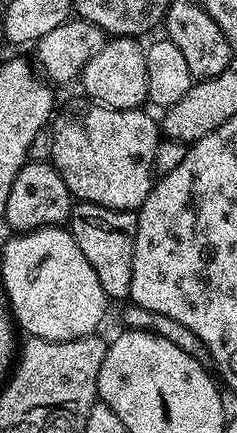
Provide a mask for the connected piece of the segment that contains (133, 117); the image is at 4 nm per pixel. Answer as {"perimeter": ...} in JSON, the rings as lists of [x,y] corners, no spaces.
{"perimeter":[[[78,98],[72,104],[67,104],[58,109],[54,113],[53,119],[49,124],[51,134],[51,158],[50,163],[55,165],[55,169],[61,174],[61,178],[65,182],[65,186],[69,186],[72,197],[76,201],[84,204],[96,204],[97,206],[105,206],[113,210],[121,210],[122,212],[135,212],[144,202],[145,198],[151,193],[151,185],[156,179],[157,173],[155,168],[155,155],[161,141],[161,128],[153,117],[147,113],[147,110],[137,108],[106,108],[103,104],[94,103],[86,98]]]}

